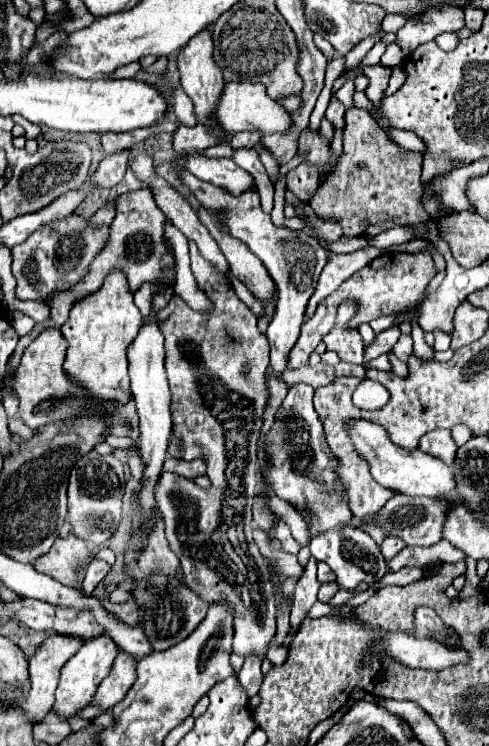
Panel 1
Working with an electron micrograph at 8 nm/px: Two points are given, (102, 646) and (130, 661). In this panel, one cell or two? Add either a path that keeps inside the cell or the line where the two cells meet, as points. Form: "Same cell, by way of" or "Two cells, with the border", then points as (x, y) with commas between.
Two cells, with the border (92, 704), (99, 685), (112, 669), (112, 664), (118, 655), (119, 649)

